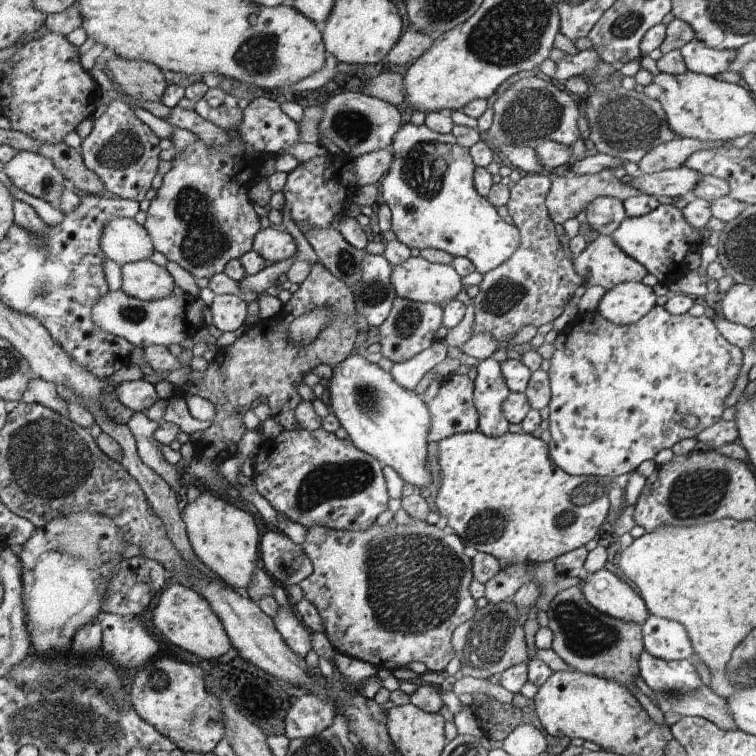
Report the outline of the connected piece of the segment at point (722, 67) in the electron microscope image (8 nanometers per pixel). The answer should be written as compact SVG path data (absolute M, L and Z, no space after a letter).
M696 38L680 50L688 71L708 76L728 71L729 64L737 55L737 49L713 49Z

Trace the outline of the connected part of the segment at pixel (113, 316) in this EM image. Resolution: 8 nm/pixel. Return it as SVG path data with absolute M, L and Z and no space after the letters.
M122 289L108 291L93 308L93 319L105 333L126 338L128 342L142 349L150 345L180 344L184 338L191 335L192 329L186 319L186 306L191 299L182 296L165 296L160 300L143 301L128 296Z

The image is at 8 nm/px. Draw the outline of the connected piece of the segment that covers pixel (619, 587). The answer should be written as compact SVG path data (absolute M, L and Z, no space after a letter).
M606 568L593 573L583 572L580 579L584 598L600 612L639 625L650 615L645 600L636 594L634 588Z

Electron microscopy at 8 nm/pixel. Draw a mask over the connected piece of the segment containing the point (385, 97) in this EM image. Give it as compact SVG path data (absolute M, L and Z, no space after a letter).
M385 71L368 80L366 90L362 93L372 95L391 105L402 108L405 102L405 88L403 85L404 75L398 71Z

